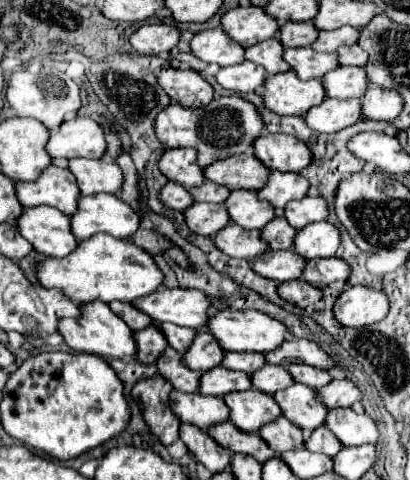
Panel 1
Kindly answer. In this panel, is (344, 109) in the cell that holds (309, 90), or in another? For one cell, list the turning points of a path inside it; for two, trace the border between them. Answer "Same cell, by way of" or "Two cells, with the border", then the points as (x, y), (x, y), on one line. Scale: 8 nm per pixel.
Two cells, with the border (302, 117), (311, 108), (313, 108), (314, 105), (321, 104), (321, 102), (326, 97)

